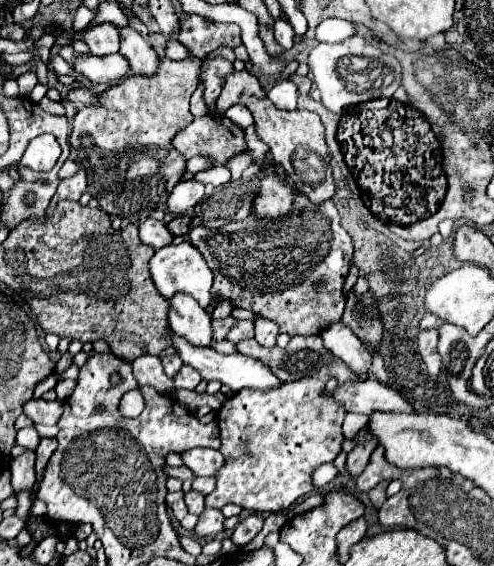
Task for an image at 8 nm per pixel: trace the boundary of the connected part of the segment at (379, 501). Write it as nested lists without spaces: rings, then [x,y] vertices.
[[[380,482],[376,488],[372,488],[370,492],[368,492],[368,498],[370,498],[370,502],[372,502],[372,506],[378,510],[382,504],[384,504],[384,500],[386,500],[386,486],[388,486],[388,482]]]

